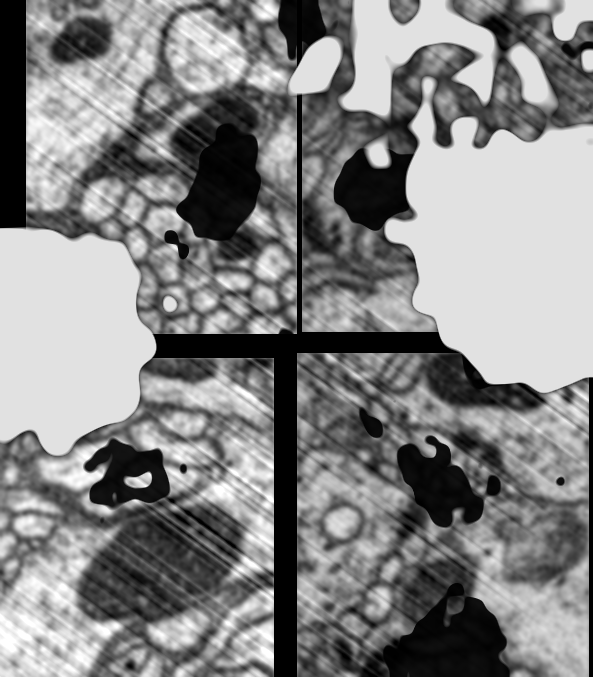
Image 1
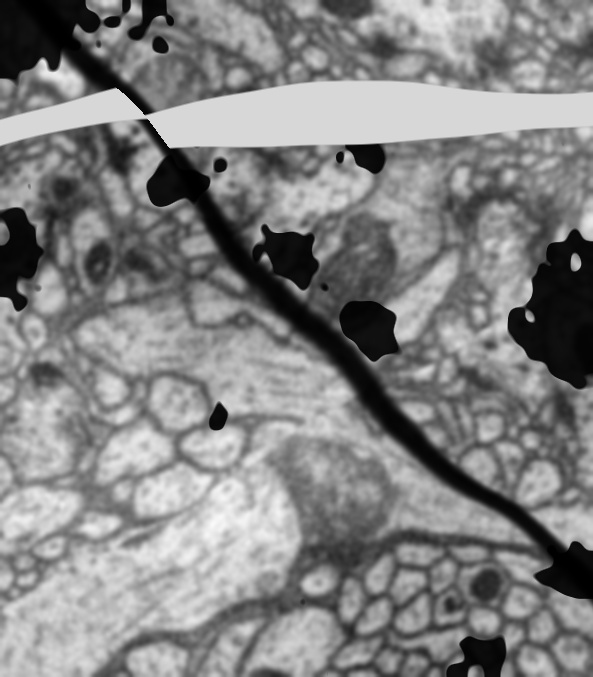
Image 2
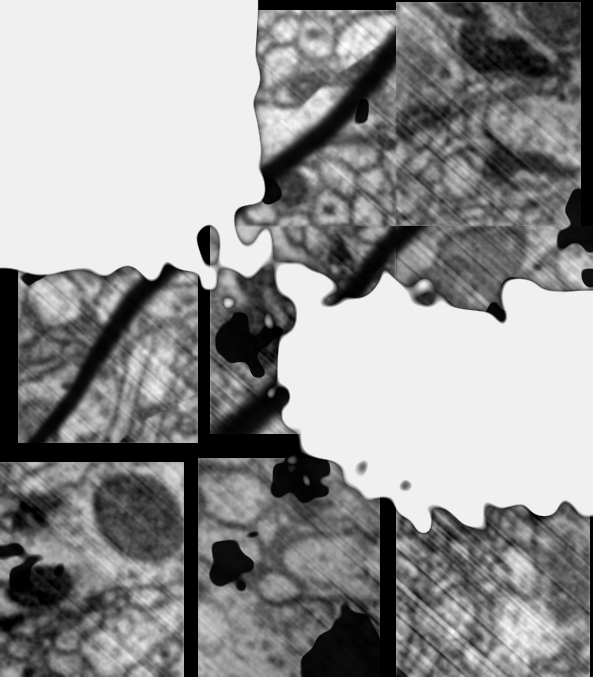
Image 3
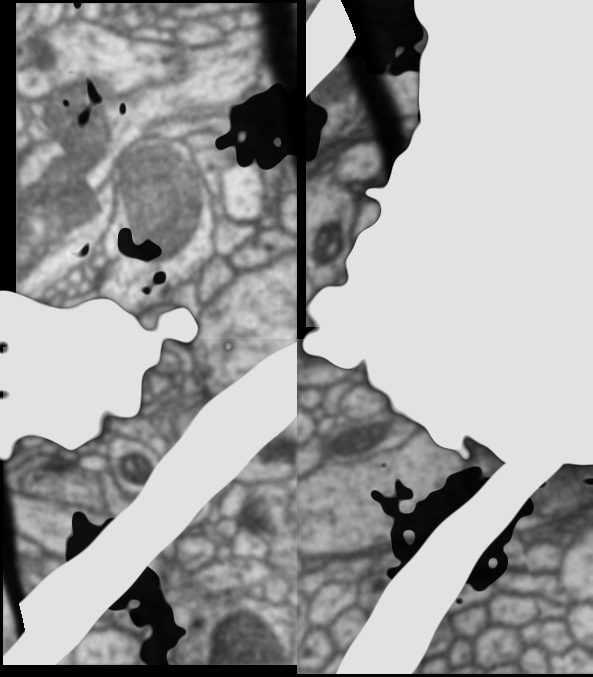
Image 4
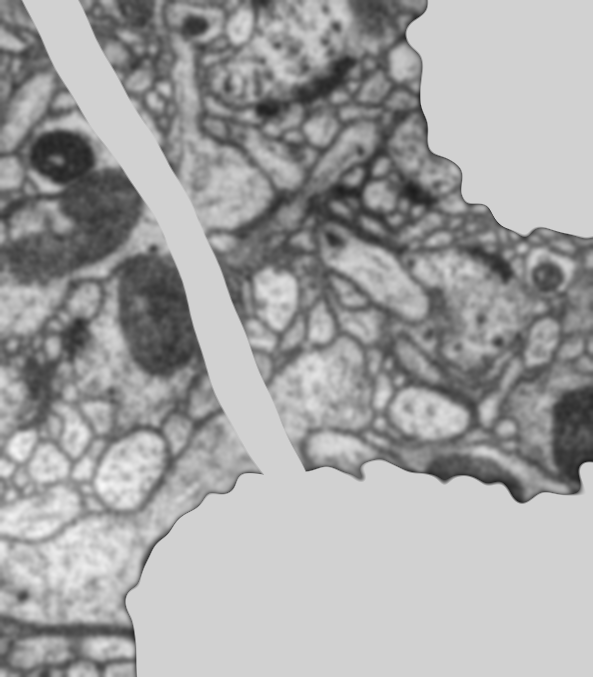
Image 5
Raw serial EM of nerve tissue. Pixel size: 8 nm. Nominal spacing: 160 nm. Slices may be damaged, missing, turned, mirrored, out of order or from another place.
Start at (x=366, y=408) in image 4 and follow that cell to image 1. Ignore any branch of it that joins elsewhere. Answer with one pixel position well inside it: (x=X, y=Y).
(x=281, y=163)

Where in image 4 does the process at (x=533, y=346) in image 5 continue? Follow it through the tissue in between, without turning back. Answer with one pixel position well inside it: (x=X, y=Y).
(x=194, y=551)

